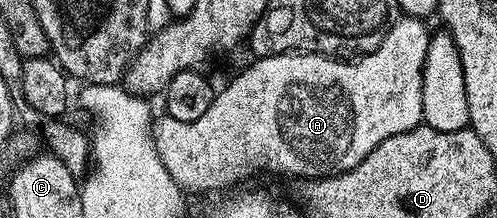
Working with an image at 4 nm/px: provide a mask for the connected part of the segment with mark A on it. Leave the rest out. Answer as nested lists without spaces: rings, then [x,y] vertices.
[[[404,16],[396,21],[386,34],[384,40],[379,41],[376,51],[366,52],[355,57],[353,64],[347,64],[336,56],[321,56],[318,52],[287,52],[286,54],[274,54],[273,56],[261,56],[253,59],[249,68],[244,68],[224,89],[217,91],[210,102],[210,110],[202,114],[202,118],[194,118],[194,122],[178,122],[178,118],[170,118],[167,114],[161,115],[152,125],[152,141],[158,150],[158,158],[162,158],[162,166],[174,178],[174,182],[182,190],[192,192],[212,192],[215,188],[224,188],[238,180],[256,172],[259,168],[269,168],[272,172],[285,172],[288,176],[300,176],[299,178],[319,178],[322,176],[337,176],[362,162],[378,142],[386,142],[394,134],[402,134],[406,130],[414,130],[421,127],[423,121],[422,88],[423,66],[427,56],[430,29],[423,19],[414,16]]]

